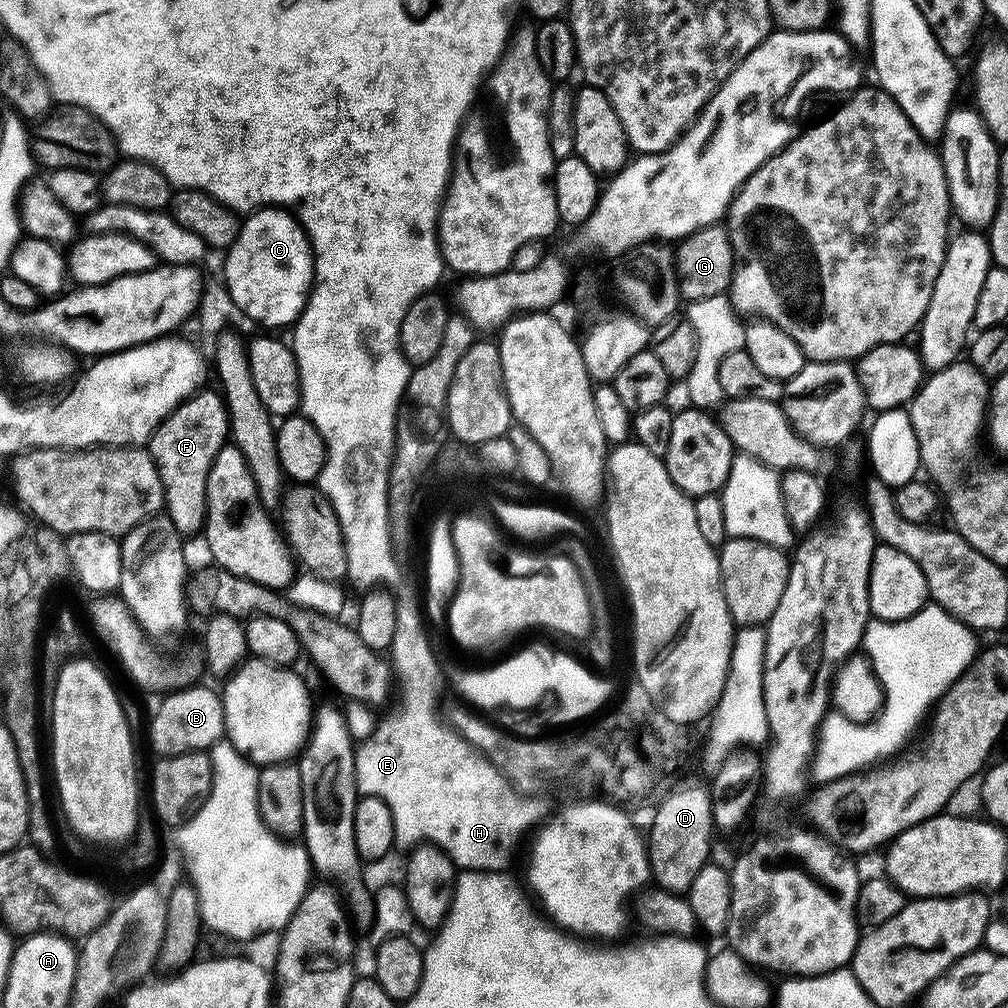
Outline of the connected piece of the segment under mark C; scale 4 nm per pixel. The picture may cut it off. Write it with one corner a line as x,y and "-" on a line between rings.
269,206
253,211
249,220
245,219
240,226
238,238
227,249
224,260
224,274
222,280
227,285
230,298
248,317
249,321
265,324
265,329
284,328
295,325
300,319
305,304
308,303
308,294
314,283
314,257
312,245
308,243
308,233
300,221
291,211
279,206

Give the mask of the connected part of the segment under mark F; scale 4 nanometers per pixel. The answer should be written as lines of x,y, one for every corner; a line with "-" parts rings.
197,391
164,419
152,433
152,461
164,487
164,508
180,532
199,533
204,527
204,498
210,466
229,439
228,410
219,391

